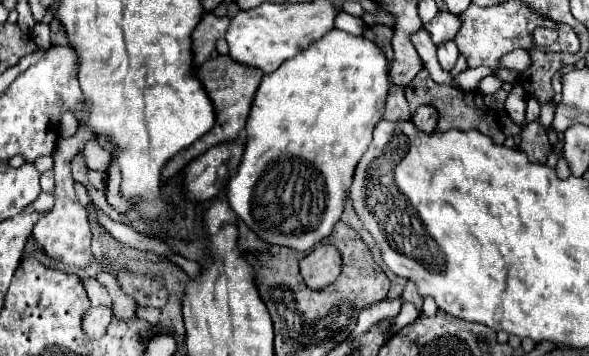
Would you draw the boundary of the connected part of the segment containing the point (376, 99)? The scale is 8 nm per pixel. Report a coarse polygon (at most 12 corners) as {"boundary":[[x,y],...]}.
{"boundary":[[331,30],[265,74],[227,186],[299,252],[343,214],[389,62]]}

